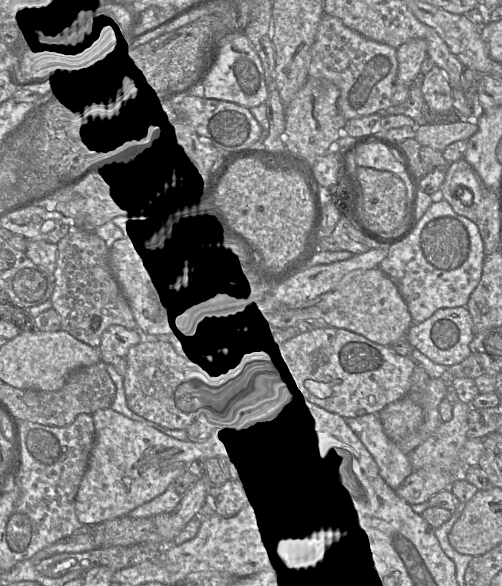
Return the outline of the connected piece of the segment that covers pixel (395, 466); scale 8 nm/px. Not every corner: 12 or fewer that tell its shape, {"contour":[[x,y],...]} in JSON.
{"contour":[[378,414],[341,417],[357,447],[370,454],[396,490],[414,471],[384,432]]}

